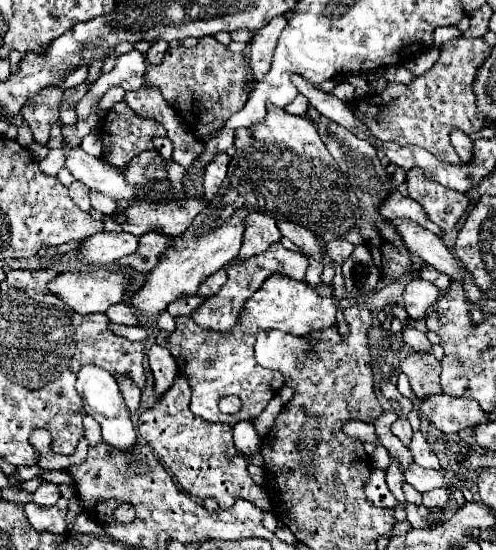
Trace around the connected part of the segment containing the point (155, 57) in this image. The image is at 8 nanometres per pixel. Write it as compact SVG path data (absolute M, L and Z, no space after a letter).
M158 40L156 44L150 46L150 50L148 50L148 54L146 54L146 60L148 60L150 64L160 64L166 50L168 50L168 44L166 44L164 40Z

